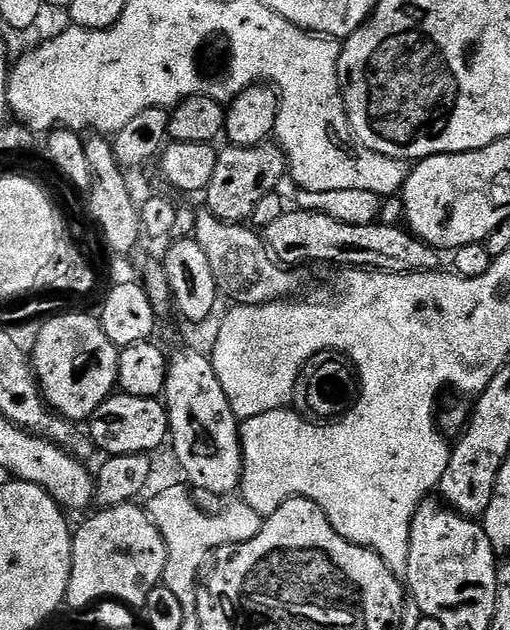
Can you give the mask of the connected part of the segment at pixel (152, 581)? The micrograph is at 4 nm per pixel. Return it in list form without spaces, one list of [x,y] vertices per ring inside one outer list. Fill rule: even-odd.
[[[140,504],[97,509],[95,513],[89,513],[82,528],[72,535],[72,588],[68,591],[72,605],[77,608],[100,594],[118,594],[117,600],[129,607],[143,607],[150,590],[161,585],[166,568],[166,544],[158,527]]]

